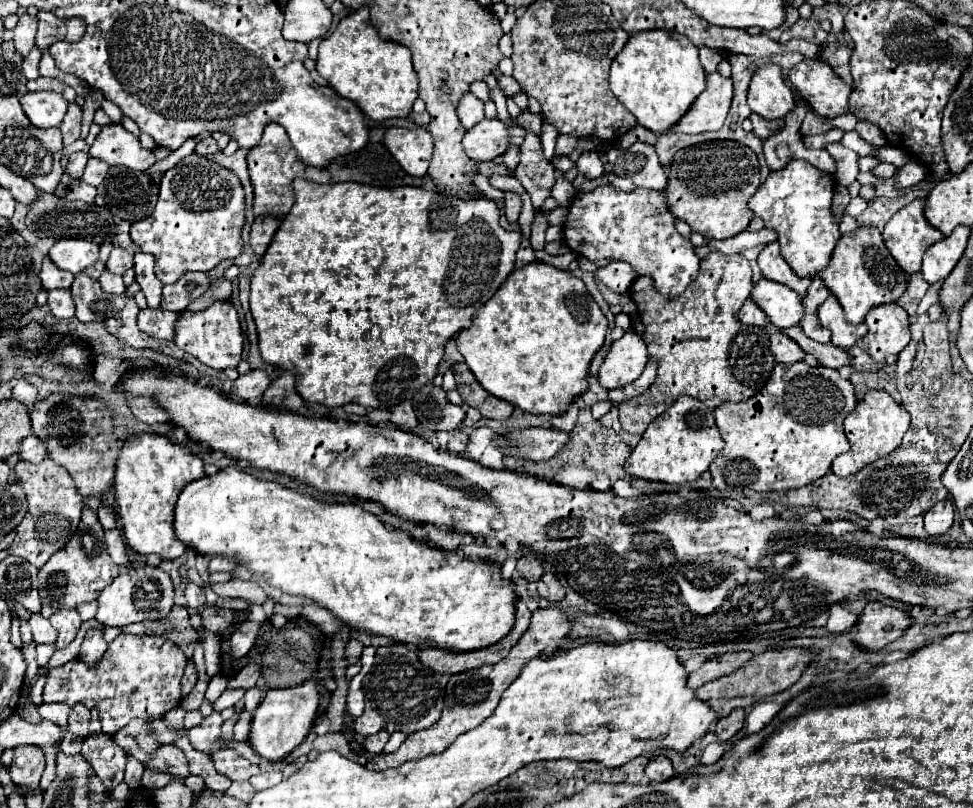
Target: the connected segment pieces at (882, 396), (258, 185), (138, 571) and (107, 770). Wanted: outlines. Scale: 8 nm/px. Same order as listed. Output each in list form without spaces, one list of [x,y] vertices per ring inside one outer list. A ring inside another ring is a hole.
[[[870,390],[844,420],[844,432],[850,442],[850,450],[836,456],[832,462],[832,472],[836,476],[850,476],[870,462],[888,456],[902,442],[904,432],[910,426],[910,414],[884,390]]]
[[[268,124],[264,128],[264,136],[260,140],[258,146],[254,146],[250,152],[248,152],[248,172],[250,172],[250,180],[252,180],[252,186],[254,186],[254,204],[252,204],[252,210],[254,210],[254,216],[272,216],[272,218],[278,218],[282,220],[292,204],[294,204],[294,192],[292,192],[292,180],[298,176],[298,178],[304,178],[304,180],[312,180],[312,182],[330,182],[330,174],[324,170],[324,168],[312,168],[312,166],[304,166],[298,158],[296,158],[296,152],[288,140],[288,134],[286,130],[280,126],[280,124]]]
[[[142,566],[118,574],[114,582],[102,590],[98,598],[96,620],[106,626],[126,626],[132,622],[160,620],[168,616],[172,606],[174,606],[174,586],[170,576],[156,566]]]
[[[104,732],[90,734],[82,742],[80,752],[88,764],[94,768],[96,776],[104,782],[108,790],[112,790],[116,784],[122,782],[124,766],[126,766],[126,754],[120,746],[112,742],[112,738]]]

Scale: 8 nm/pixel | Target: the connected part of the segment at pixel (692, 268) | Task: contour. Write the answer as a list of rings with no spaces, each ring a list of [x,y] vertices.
[[[600,184],[590,192],[576,194],[576,198],[572,200],[568,214],[566,214],[562,238],[570,250],[592,260],[598,266],[608,266],[608,264],[618,262],[618,260],[628,262],[636,270],[638,276],[650,276],[654,280],[656,292],[660,292],[668,298],[676,298],[698,276],[700,256],[696,254],[696,248],[692,246],[692,242],[678,234],[674,222],[676,222],[676,218],[668,210],[664,192],[646,190],[646,188],[622,192],[622,190],[616,190],[612,184]]]

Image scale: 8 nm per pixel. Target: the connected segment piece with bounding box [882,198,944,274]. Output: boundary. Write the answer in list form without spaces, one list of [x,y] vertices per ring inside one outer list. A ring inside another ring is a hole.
[[[916,198],[884,226],[884,242],[904,272],[918,272],[924,252],[942,240],[942,232],[936,230],[924,216],[924,198]]]

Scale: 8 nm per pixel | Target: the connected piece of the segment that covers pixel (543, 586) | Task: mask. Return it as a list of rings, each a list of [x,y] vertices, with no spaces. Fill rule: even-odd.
[[[550,572],[544,574],[538,580],[538,594],[542,598],[546,598],[550,604],[556,604],[556,602],[562,602],[564,600],[564,588],[558,582],[558,578],[554,574],[550,574]]]

